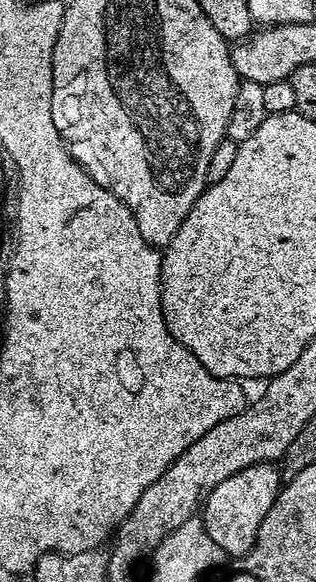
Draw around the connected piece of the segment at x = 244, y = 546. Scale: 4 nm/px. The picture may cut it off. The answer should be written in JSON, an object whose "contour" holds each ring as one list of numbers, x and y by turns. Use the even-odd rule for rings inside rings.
{"contour":[[273,464,244,467,244,471,236,471,236,475,224,479,224,483,208,495,200,510,201,523,225,553,231,558,241,559,256,543,260,523,264,523,272,503,278,497,279,488,280,473]]}

